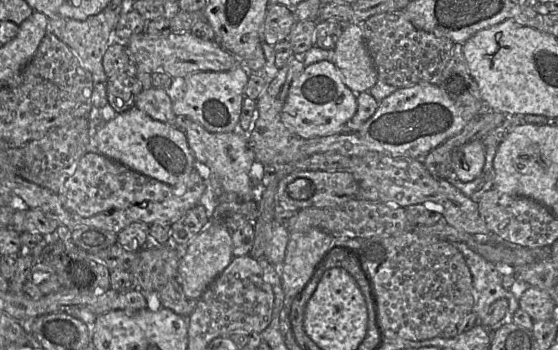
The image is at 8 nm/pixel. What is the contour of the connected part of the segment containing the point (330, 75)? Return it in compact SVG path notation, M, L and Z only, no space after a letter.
M323 60L305 67L292 82L281 111L281 120L293 136L312 139L338 132L357 109L356 94L345 85L335 64Z

